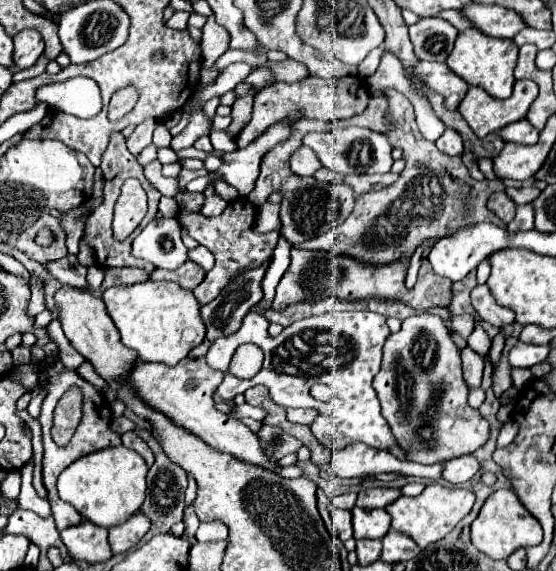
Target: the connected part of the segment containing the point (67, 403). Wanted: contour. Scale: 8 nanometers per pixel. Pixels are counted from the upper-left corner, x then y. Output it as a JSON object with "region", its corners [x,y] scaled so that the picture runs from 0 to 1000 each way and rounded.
{"region":[[[124,681],[103,706],[99,727],[95,727],[95,751],[92,765],[103,779],[121,779],[124,769],[131,765],[142,734],[146,734],[146,685],[142,681]]]}

